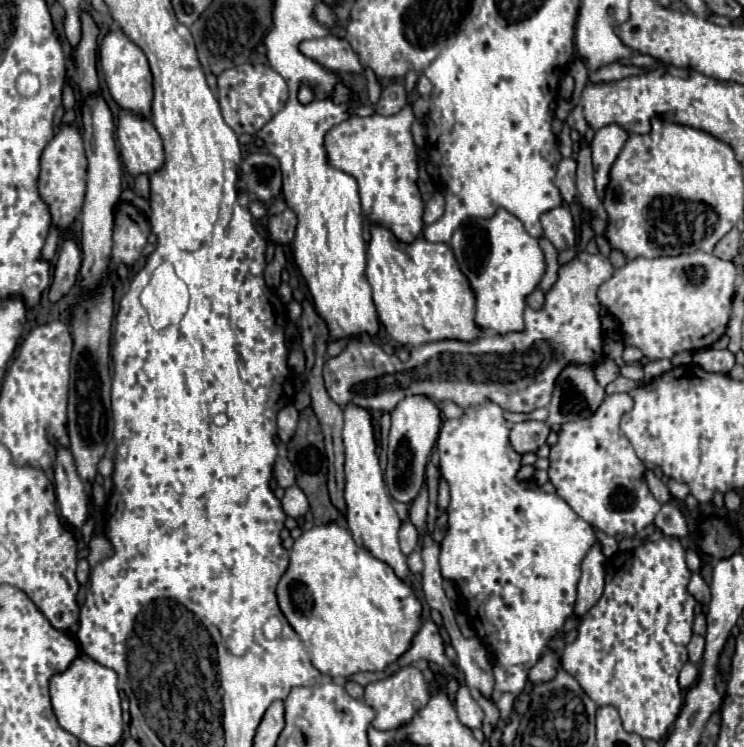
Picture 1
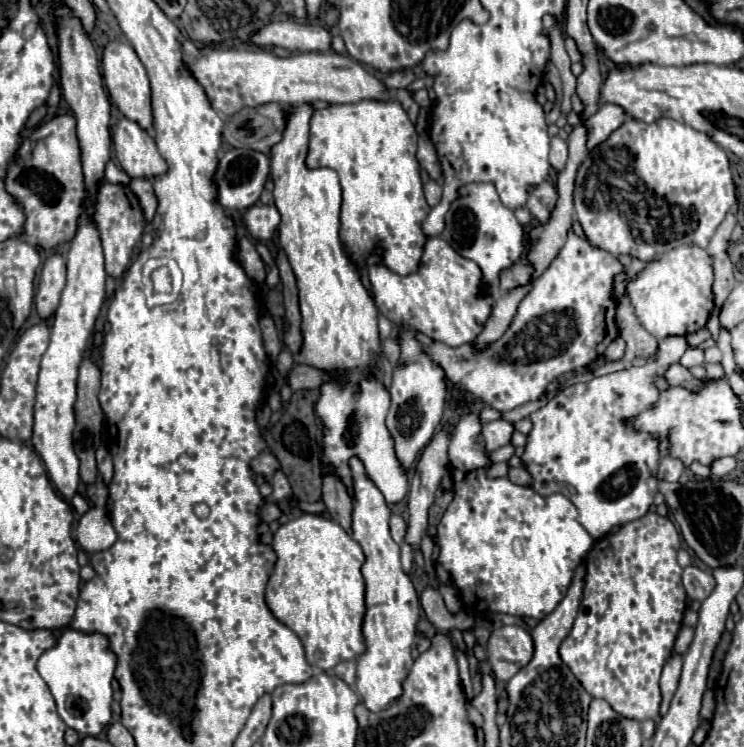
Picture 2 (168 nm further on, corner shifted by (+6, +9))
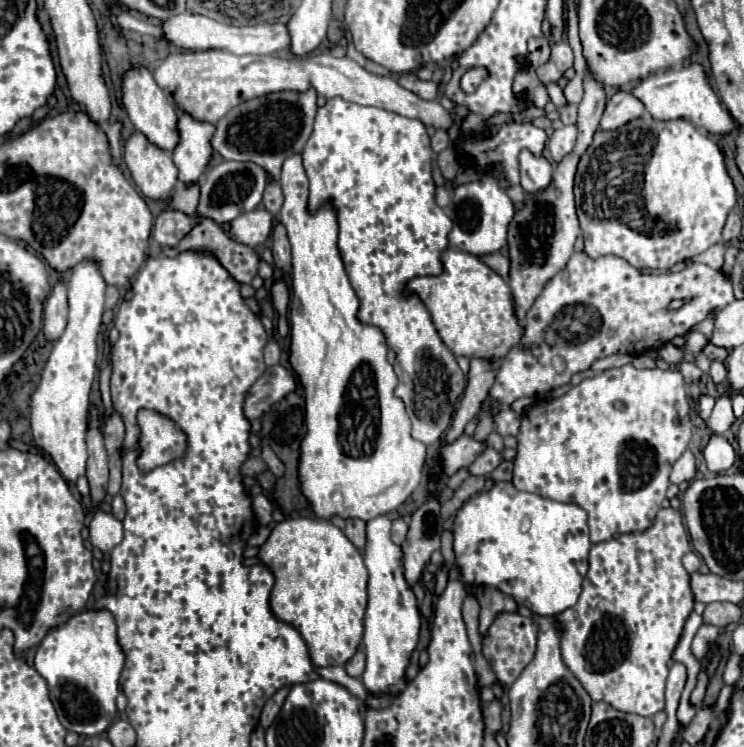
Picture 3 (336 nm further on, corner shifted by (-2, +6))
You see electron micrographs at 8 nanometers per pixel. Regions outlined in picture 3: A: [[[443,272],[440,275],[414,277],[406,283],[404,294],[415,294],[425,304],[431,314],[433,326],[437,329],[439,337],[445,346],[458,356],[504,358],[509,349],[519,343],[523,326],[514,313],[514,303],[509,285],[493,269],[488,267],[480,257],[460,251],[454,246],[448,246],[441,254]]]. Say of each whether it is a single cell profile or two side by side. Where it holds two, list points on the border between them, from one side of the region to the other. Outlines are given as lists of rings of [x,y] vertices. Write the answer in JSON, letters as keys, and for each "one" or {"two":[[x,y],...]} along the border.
{"A":"one"}

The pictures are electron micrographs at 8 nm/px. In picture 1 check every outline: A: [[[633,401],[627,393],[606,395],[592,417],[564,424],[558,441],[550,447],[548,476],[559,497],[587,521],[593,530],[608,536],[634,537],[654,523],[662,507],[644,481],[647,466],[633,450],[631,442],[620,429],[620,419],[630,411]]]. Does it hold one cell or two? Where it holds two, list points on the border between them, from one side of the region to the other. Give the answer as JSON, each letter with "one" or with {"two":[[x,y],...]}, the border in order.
{"A":"one"}

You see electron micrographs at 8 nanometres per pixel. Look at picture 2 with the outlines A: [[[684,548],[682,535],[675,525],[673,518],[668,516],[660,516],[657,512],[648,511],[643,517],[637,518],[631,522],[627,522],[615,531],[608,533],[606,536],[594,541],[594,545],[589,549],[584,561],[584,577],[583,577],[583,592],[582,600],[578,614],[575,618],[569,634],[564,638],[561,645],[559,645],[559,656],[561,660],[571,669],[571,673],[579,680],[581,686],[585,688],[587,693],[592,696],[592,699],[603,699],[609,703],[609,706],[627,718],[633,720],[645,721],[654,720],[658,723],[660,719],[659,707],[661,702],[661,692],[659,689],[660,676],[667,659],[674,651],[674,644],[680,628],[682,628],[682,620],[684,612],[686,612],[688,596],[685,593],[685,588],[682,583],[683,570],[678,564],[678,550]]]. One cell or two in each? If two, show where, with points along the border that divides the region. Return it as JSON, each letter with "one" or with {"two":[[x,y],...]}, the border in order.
{"A":"one"}

